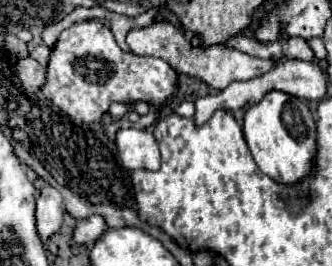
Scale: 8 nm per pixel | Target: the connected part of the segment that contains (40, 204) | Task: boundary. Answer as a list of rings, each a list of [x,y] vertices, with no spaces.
[[[45,184],[37,196],[37,234],[41,236],[41,240],[47,240],[51,234],[55,234],[61,228],[63,222],[63,200],[61,194]]]

